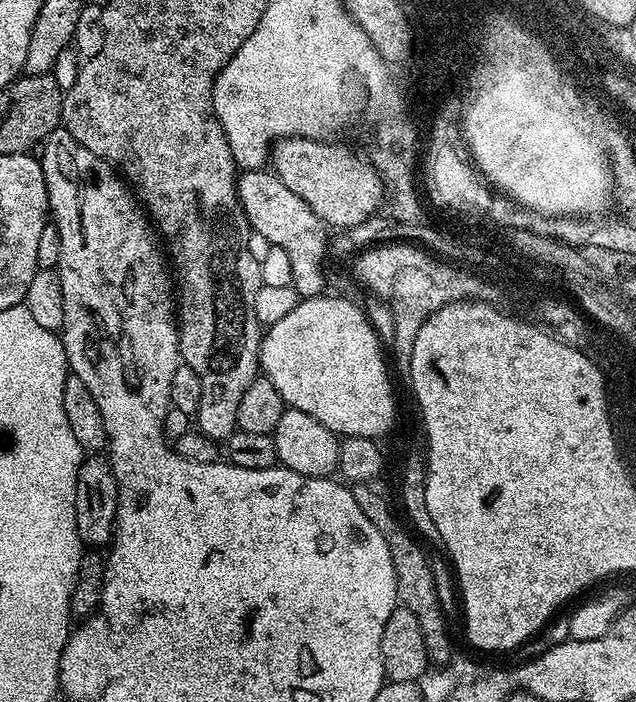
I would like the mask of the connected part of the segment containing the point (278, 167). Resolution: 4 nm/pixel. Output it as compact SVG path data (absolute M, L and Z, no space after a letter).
M277 140L270 152L270 168L283 184L290 186L290 190L294 190L294 194L298 194L298 198L302 198L314 210L314 214L318 214L318 218L322 218L333 229L349 230L358 227L360 223L376 216L381 211L380 203L383 205L386 200L385 180L372 164L367 159L357 163L339 148L325 148L304 141Z

